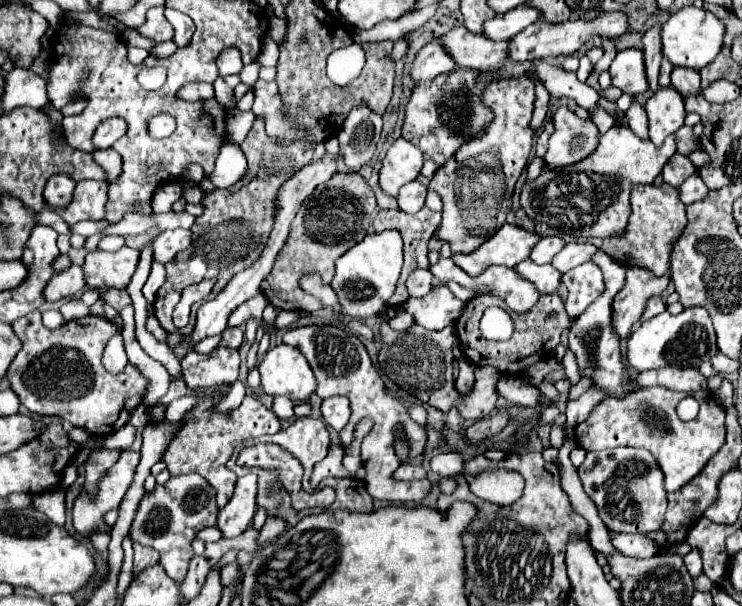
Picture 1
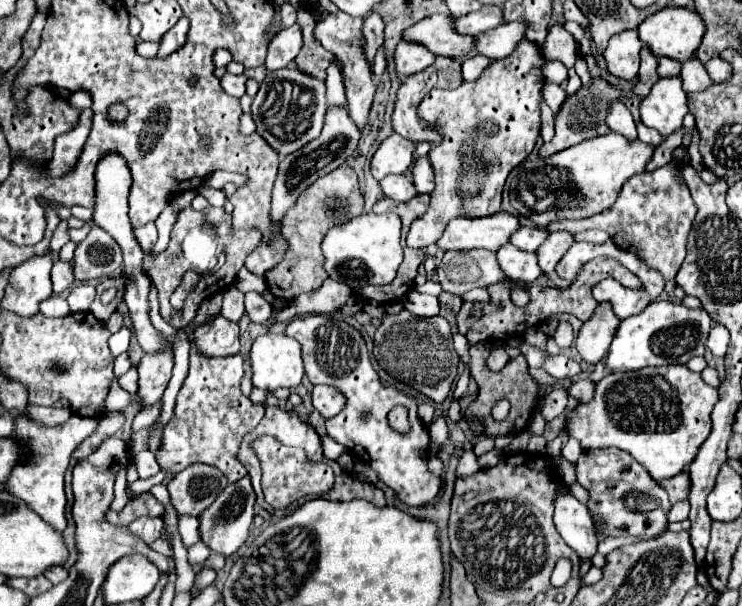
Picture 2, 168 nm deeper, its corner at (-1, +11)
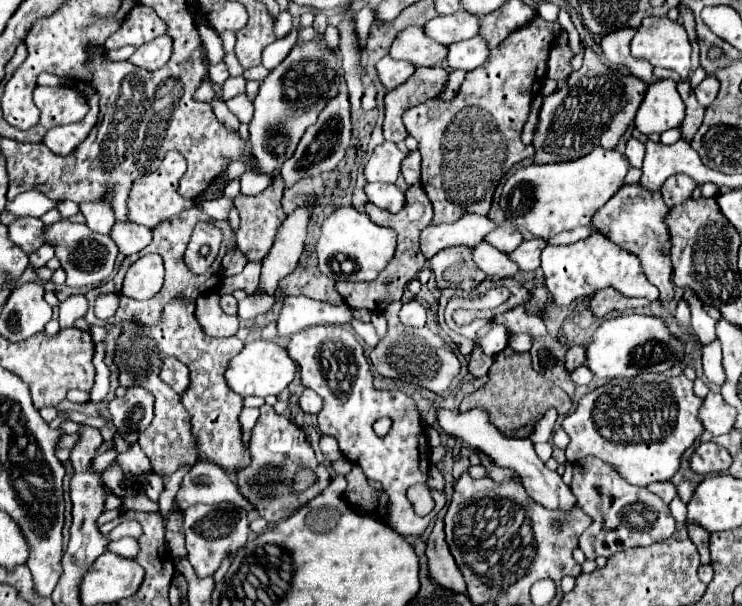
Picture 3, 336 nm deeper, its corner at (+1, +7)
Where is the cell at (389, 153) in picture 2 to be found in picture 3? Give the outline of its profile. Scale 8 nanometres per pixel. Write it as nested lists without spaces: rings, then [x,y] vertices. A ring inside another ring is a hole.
[[[384,142],[376,146],[376,150],[372,152],[370,160],[364,166],[366,180],[394,184],[396,178],[400,176],[400,166],[404,158],[406,154],[394,142]]]

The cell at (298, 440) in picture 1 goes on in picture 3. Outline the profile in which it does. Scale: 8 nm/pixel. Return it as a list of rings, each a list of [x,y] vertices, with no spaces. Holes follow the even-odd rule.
[[[264,404],[260,408],[260,418],[258,418],[256,426],[252,428],[252,438],[248,444],[250,444],[250,452],[252,452],[252,464],[246,468],[246,472],[240,470],[240,474],[236,476],[236,484],[238,484],[240,492],[254,504],[256,512],[262,518],[266,518],[270,524],[276,524],[276,522],[288,518],[294,510],[298,510],[302,506],[300,496],[294,496],[288,492],[288,484],[292,482],[292,476],[298,468],[308,466],[308,468],[316,470],[316,474],[318,474],[318,482],[314,484],[314,488],[310,488],[310,498],[316,498],[322,490],[328,488],[328,484],[330,484],[328,468],[324,464],[316,462],[314,450],[312,450],[310,442],[306,440],[304,430],[300,430],[286,416],[274,412],[272,406]]]

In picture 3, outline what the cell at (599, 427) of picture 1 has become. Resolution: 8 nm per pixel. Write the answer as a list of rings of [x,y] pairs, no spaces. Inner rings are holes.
[[[644,372],[642,376],[614,378],[608,384],[584,394],[578,400],[578,408],[564,416],[562,428],[570,436],[566,458],[568,462],[576,462],[586,456],[598,456],[604,462],[612,464],[634,486],[648,486],[652,482],[672,480],[672,476],[680,468],[682,454],[704,432],[702,422],[698,420],[698,408],[702,408],[702,398],[694,394],[692,382],[684,374],[668,376]]]

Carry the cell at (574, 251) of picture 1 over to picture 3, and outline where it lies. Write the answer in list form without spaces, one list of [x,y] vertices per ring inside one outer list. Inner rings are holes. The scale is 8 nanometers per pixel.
[[[528,238],[524,244],[520,244],[510,256],[510,260],[514,260],[522,270],[526,272],[534,272],[540,268],[542,260],[540,260],[540,254],[542,254],[542,248],[546,248],[546,240],[538,240],[538,238]]]

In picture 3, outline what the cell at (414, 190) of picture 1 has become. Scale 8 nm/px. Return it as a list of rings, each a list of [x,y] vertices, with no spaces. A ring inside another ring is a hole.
[[[374,182],[374,184],[366,184],[364,190],[366,190],[370,202],[374,202],[376,206],[382,206],[390,212],[398,212],[406,204],[406,196],[396,184]]]

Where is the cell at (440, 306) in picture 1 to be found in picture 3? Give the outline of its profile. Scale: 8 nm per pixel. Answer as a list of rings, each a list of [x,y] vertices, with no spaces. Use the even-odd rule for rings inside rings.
[[[418,300],[406,302],[406,304],[402,306],[402,310],[400,310],[400,320],[402,320],[402,324],[412,326],[412,328],[422,328],[422,326],[426,324],[426,316],[428,316],[428,312],[426,312],[424,304],[420,304]]]

